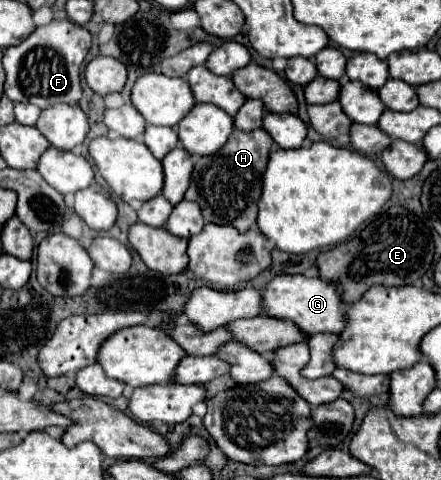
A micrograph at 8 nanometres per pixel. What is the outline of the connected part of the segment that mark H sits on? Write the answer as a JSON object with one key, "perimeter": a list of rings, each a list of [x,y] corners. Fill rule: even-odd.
{"perimeter":[[[235,129],[235,133],[231,133],[231,141],[227,141],[219,153],[195,157],[195,169],[187,189],[187,199],[199,203],[205,221],[217,225],[233,225],[239,229],[239,233],[245,233],[251,225],[255,225],[257,203],[263,189],[263,173],[267,169],[273,145],[275,143],[265,129],[255,129],[251,133]]]}

